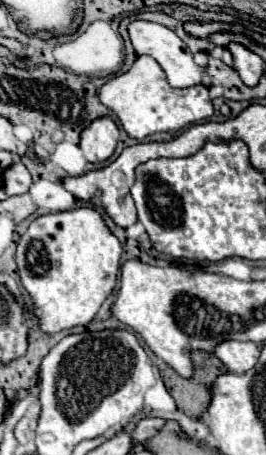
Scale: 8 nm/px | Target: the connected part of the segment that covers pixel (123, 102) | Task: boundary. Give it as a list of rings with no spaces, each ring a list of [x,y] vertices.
[[[138,56],[132,68],[110,78],[98,90],[98,96],[100,102],[118,116],[128,136],[138,140],[154,132],[176,132],[192,122],[212,116],[212,100],[208,96],[208,88],[204,84],[196,84],[194,88],[170,88],[166,74],[152,56]]]

